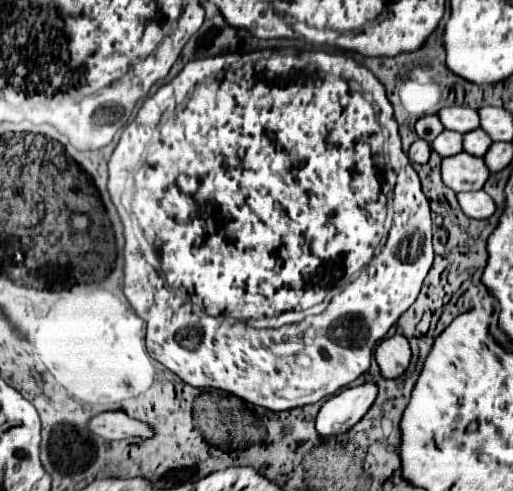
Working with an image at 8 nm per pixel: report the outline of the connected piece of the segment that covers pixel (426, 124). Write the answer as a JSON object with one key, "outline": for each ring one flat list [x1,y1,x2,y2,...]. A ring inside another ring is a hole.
{"outline":[[433,114,433,116,423,116,423,118,419,118,415,130,417,130,417,136,419,136,419,138,423,138,423,140,427,140,427,142,433,142,433,140,445,130,445,126,441,124,439,116]]}

